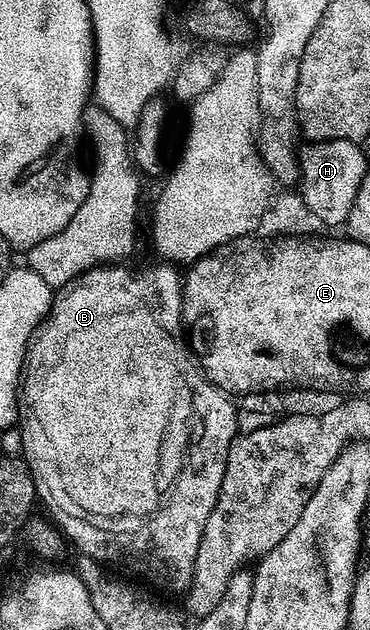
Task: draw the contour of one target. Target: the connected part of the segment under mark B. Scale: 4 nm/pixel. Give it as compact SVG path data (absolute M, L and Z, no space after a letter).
M155 261L149 267L120 267L124 265L103 265L92 267L88 271L81 274L75 281L63 292L64 295L55 300L52 309L48 313L47 319L44 320L37 334L32 336L32 342L28 345L28 353L24 357L24 369L20 376L20 390L18 392L18 432L22 437L22 458L28 462L28 468L32 474L34 481L34 489L36 490L37 500L48 509L52 515L51 520L55 526L61 531L61 534L72 544L72 542L80 549L81 556L103 561L105 564L117 563L120 567L125 567L128 571L133 571L136 575L141 575L148 583L153 583L156 587L161 587L164 591L180 591L187 592L188 586L192 583L192 574L194 573L194 561L198 557L198 545L202 541L202 533L206 529L206 517L210 517L210 513L214 509L214 505L218 501L218 493L222 485L222 477L226 469L226 457L233 439L237 436L237 431L233 428L235 414L230 399L224 394L220 388L208 381L207 375L192 360L192 355L188 352L188 347L184 344L184 331L180 328L180 319L182 320L182 304L184 302L184 280L181 272L173 264L167 261Z

